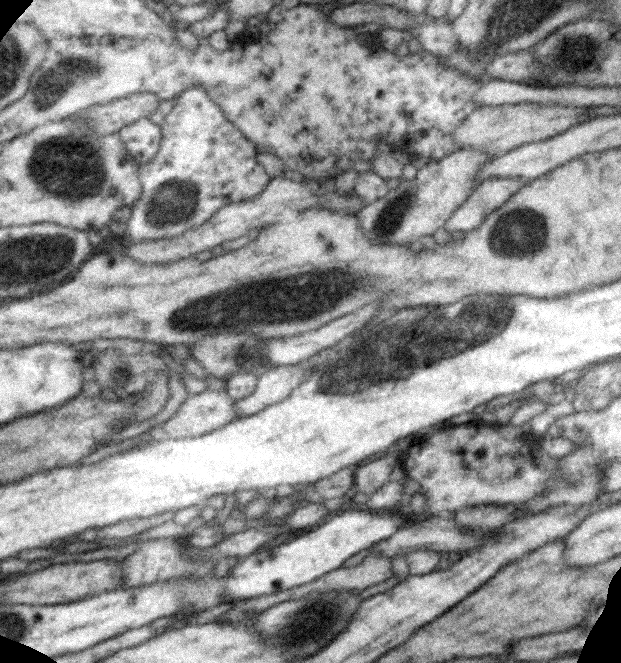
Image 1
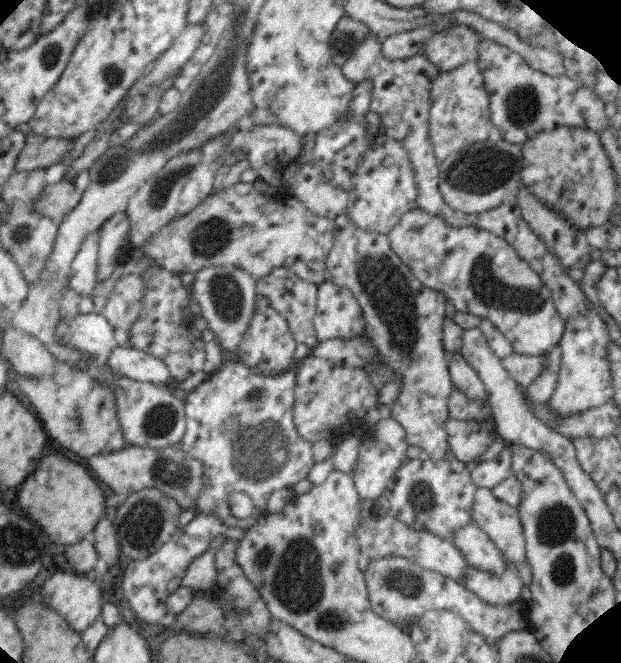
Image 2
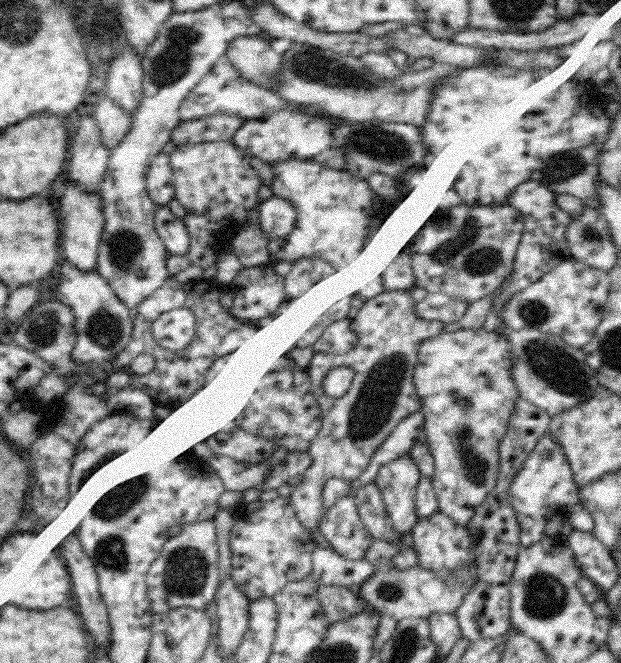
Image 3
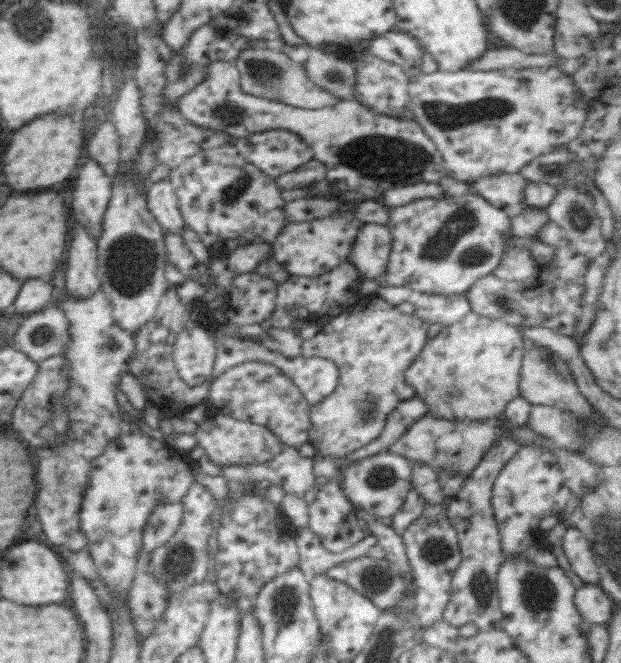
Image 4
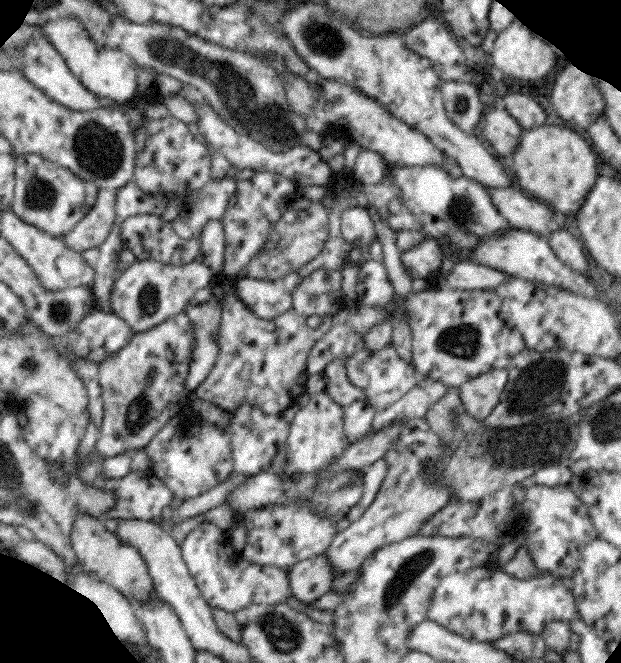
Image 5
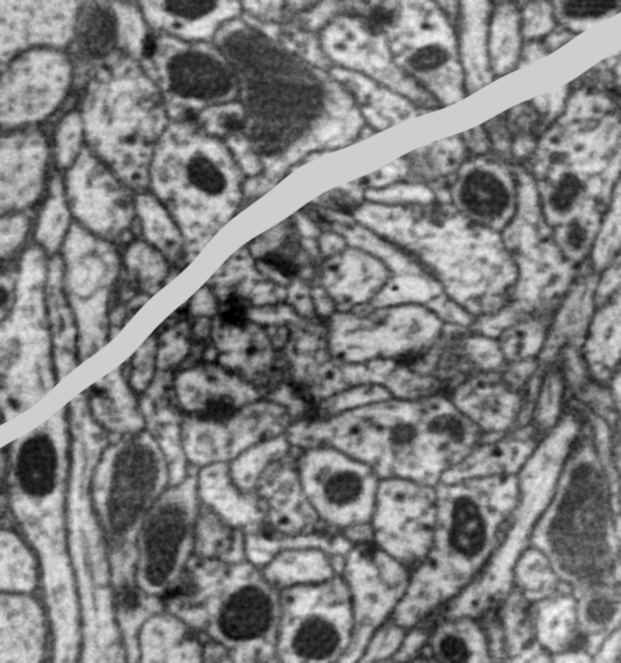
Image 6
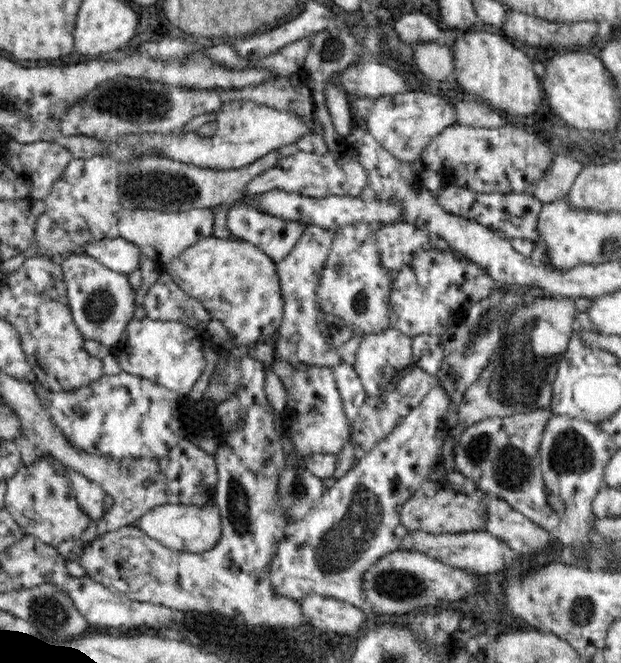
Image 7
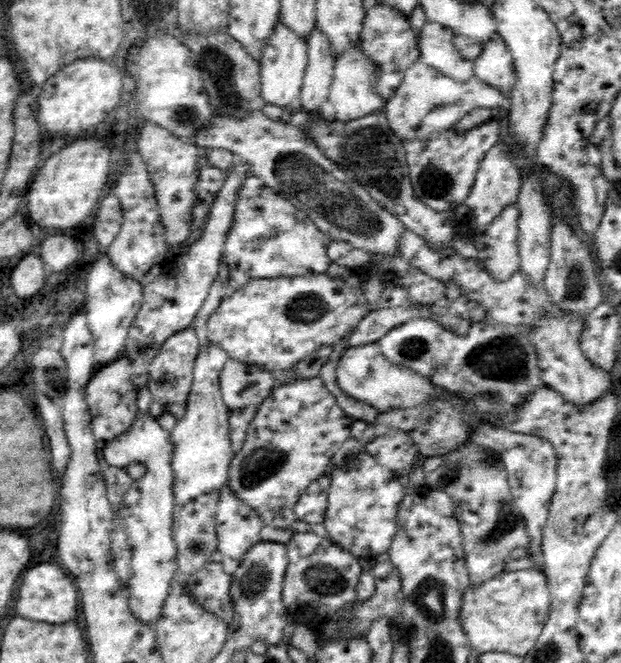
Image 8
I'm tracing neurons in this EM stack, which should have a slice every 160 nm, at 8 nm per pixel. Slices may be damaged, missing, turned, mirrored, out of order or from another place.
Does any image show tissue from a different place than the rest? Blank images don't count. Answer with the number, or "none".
1

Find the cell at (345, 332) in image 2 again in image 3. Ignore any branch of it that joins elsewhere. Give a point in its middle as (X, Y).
(338, 339)

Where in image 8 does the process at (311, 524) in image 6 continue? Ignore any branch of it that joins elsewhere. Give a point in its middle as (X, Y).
(312, 506)

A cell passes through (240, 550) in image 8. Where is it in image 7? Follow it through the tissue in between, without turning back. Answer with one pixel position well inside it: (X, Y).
(161, 237)

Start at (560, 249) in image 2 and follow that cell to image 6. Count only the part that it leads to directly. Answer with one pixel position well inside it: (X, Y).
(468, 519)

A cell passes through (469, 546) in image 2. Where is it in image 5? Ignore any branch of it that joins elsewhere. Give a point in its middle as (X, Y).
(43, 66)

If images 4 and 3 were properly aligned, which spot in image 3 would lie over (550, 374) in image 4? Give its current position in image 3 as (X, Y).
(560, 385)

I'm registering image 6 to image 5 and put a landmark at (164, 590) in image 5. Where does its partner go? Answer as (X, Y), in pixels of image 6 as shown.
(591, 322)

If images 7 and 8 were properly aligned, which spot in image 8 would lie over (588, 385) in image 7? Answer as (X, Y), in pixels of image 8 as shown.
(366, 80)

